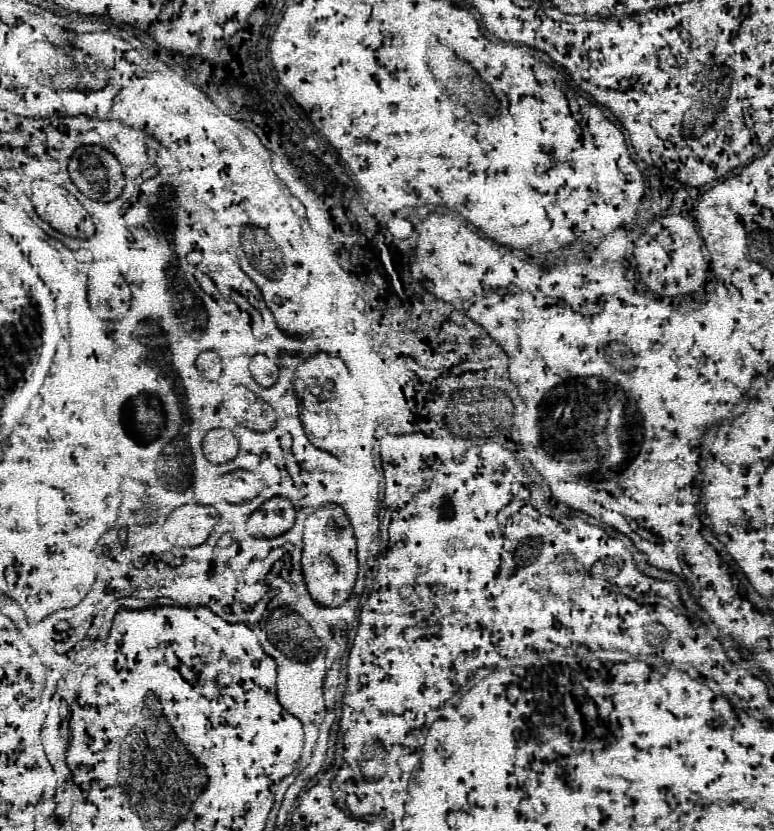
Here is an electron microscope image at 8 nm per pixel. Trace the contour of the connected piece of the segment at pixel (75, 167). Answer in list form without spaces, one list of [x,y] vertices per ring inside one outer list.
[[[78,146],[68,158],[68,174],[74,186],[92,200],[116,200],[124,190],[122,164],[104,146]]]

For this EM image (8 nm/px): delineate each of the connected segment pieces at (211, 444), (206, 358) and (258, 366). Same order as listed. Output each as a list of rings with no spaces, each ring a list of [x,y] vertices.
[[[210,430],[204,438],[204,452],[210,462],[222,464],[232,460],[240,450],[238,438],[228,430]]]
[[[204,350],[196,358],[196,366],[202,372],[202,376],[208,380],[220,380],[220,376],[224,372],[224,362],[222,362],[220,354],[214,350]]]
[[[258,354],[258,356],[252,358],[250,370],[252,370],[252,374],[254,374],[254,378],[256,378],[256,382],[258,382],[260,386],[274,386],[274,384],[278,382],[278,374],[280,374],[278,366],[274,366],[274,364],[272,364],[266,356],[262,356],[262,354]]]

